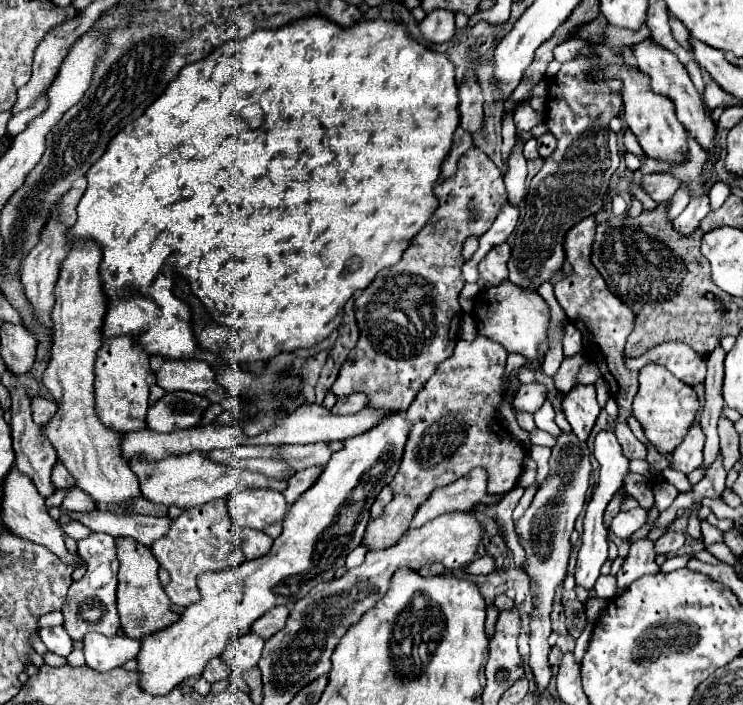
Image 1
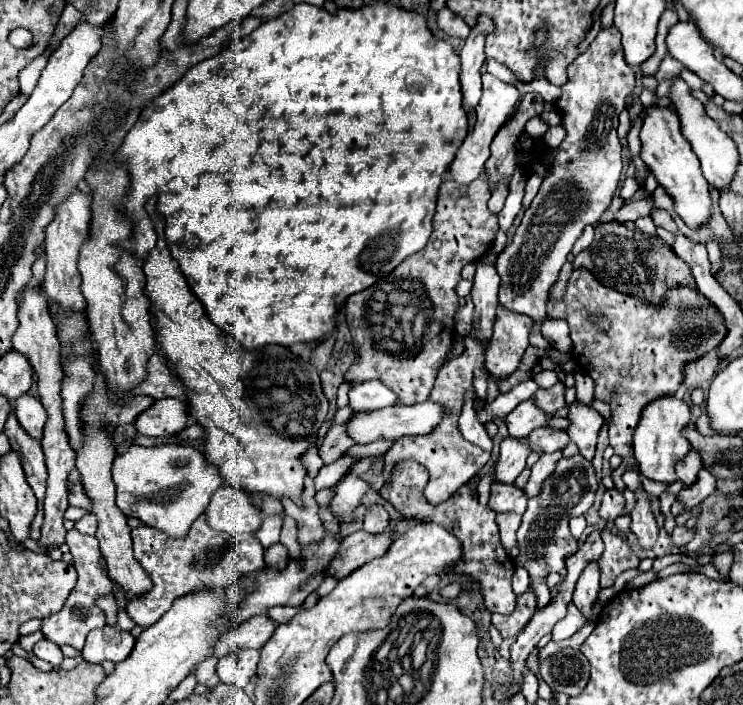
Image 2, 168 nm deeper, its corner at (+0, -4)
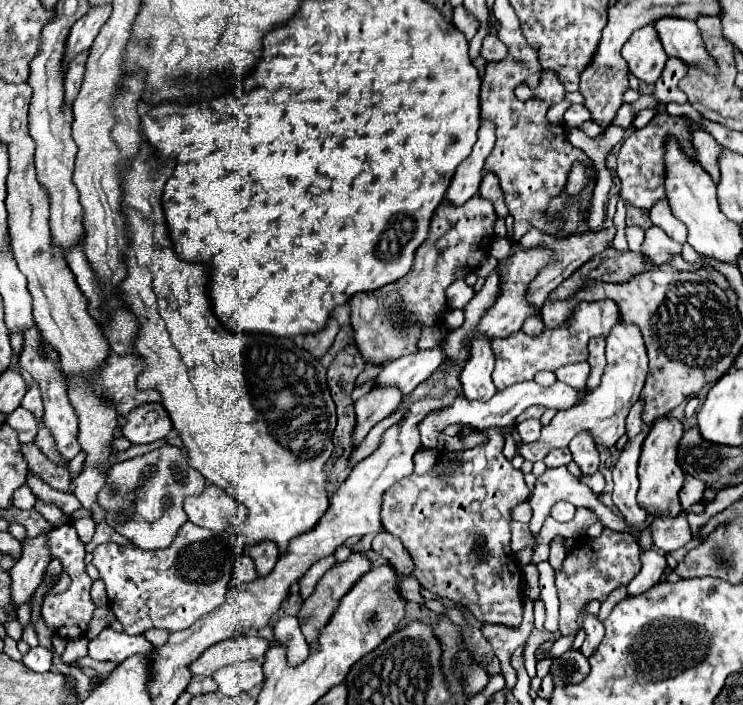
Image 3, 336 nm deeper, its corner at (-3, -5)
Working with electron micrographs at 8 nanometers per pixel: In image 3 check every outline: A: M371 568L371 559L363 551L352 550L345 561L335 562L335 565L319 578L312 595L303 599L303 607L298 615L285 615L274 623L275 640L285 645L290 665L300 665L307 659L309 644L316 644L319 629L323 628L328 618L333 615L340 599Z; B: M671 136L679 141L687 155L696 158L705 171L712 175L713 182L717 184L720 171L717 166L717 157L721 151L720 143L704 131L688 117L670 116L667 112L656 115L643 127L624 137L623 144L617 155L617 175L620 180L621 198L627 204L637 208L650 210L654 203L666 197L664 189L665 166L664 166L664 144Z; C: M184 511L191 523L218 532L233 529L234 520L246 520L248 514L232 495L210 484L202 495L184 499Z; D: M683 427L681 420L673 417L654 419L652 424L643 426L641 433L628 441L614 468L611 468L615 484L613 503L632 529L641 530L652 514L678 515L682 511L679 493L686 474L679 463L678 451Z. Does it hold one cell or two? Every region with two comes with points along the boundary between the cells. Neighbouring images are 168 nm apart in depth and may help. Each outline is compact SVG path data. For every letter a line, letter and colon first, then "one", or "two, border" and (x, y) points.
A: two, border (298, 615), (302, 621), (300, 626), (302, 635), (308, 644)
B: two, border (698, 127), (695, 127), (690, 132), (690, 141), (696, 157)
C: one
D: two, border (649, 425), (649, 429), (642, 440), (637, 464), (639, 484), (637, 501), (650, 515)

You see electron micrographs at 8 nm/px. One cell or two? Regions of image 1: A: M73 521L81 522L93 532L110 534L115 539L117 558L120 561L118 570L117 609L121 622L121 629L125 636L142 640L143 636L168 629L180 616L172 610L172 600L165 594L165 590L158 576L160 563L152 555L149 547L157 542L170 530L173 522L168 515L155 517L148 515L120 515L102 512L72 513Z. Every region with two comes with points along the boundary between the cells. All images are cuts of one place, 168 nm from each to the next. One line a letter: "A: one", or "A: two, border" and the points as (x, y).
A: two, border (114, 538), (121, 536), (131, 537), (148, 547)

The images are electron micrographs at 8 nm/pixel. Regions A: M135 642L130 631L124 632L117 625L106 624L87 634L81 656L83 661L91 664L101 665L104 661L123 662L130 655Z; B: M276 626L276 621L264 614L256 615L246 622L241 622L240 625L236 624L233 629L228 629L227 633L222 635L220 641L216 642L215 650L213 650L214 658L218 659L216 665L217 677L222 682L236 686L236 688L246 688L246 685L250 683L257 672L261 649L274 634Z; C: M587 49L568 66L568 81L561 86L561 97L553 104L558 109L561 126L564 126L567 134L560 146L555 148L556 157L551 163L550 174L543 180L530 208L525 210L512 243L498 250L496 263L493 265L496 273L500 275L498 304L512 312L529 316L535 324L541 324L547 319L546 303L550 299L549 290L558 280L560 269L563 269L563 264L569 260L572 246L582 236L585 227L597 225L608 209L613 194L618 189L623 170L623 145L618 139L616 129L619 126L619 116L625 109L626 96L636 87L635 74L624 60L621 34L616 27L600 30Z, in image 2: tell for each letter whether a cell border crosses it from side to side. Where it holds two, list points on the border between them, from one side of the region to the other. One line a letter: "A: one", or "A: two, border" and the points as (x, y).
A: one
B: two, border (260, 649), (235, 649), (218, 659)
C: one

